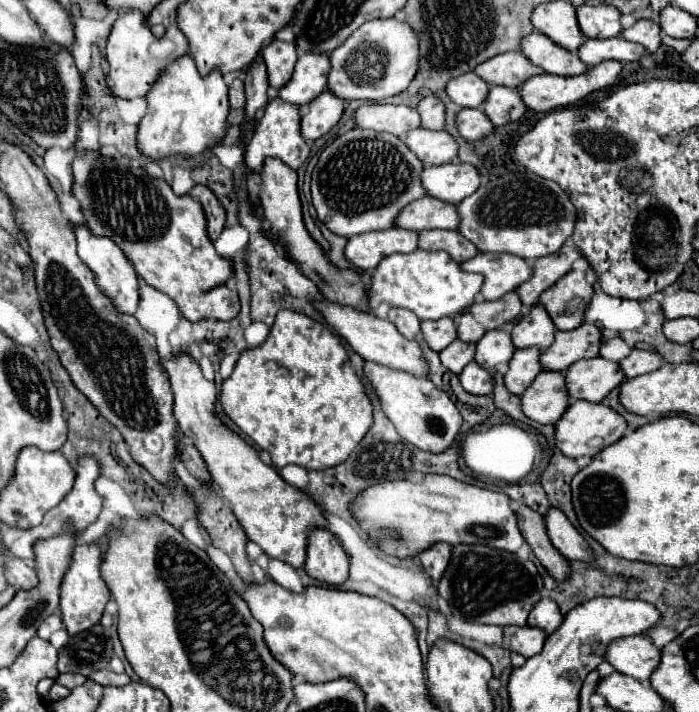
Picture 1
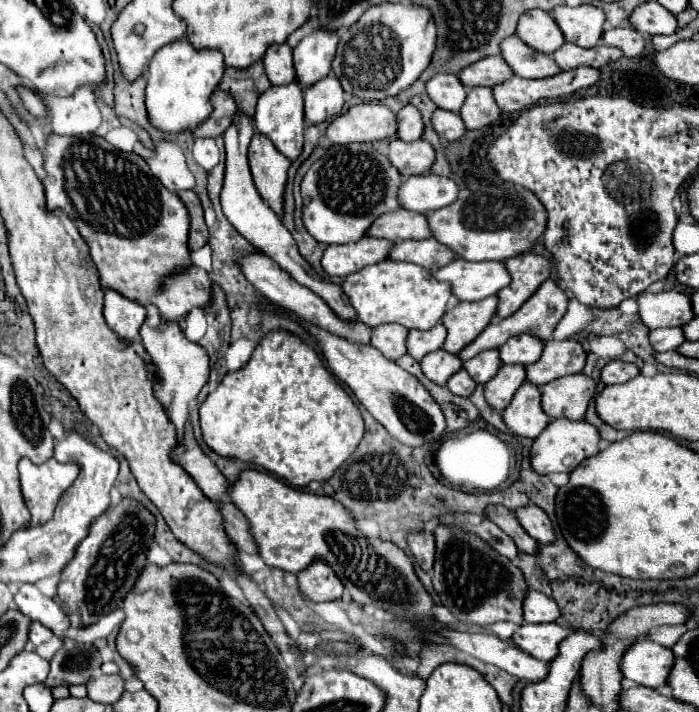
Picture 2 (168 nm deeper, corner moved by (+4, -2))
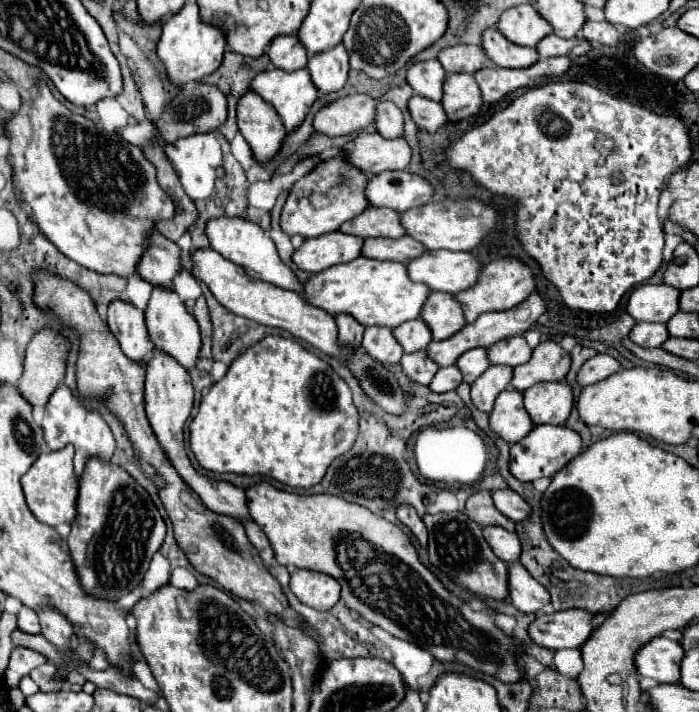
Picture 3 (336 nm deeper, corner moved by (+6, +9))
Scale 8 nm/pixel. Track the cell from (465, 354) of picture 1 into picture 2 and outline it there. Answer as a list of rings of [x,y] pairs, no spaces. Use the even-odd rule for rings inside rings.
[[[442,348],[432,352],[432,354],[426,354],[422,360],[422,370],[424,374],[436,382],[436,384],[446,384],[448,378],[452,374],[456,374],[460,368],[462,368],[462,360],[458,354],[450,354],[450,352],[444,352]]]

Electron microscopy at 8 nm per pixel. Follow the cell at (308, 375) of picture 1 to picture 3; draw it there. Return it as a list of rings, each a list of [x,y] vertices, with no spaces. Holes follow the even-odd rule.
[[[274,335],[240,353],[224,379],[210,387],[198,415],[190,423],[190,451],[206,471],[262,475],[288,487],[310,489],[322,481],[330,463],[354,445],[356,433],[358,411],[348,385],[338,373],[296,341]]]

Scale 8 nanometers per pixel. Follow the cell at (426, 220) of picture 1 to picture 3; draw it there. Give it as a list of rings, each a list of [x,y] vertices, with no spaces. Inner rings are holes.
[[[382,207],[364,209],[358,217],[344,223],[338,231],[350,233],[350,235],[356,235],[362,239],[368,239],[368,237],[398,239],[404,235],[402,225],[400,225],[400,215],[392,209],[382,209]]]

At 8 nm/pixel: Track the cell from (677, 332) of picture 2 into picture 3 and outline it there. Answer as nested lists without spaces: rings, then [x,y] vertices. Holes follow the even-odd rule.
[[[636,323],[628,335],[640,347],[660,347],[668,339],[664,323]]]

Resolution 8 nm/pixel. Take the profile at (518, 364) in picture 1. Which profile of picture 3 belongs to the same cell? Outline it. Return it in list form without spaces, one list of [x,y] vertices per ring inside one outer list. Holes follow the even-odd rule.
[[[492,365],[492,367],[488,367],[488,369],[472,383],[472,391],[470,391],[472,403],[474,403],[480,411],[490,413],[492,407],[494,407],[494,399],[498,397],[498,393],[502,393],[504,389],[508,389],[512,371],[514,371],[514,369],[510,369],[510,367],[506,367],[506,365]]]

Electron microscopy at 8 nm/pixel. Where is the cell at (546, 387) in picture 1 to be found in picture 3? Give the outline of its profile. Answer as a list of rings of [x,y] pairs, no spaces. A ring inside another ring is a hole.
[[[508,389],[500,397],[496,397],[488,423],[490,429],[506,443],[512,445],[522,441],[522,437],[532,431],[530,415],[522,405],[522,393],[518,393],[516,389]]]

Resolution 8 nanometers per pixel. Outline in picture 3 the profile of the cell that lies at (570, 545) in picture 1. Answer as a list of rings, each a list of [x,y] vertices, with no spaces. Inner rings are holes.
[[[494,489],[494,491],[490,491],[490,495],[492,495],[496,509],[500,513],[504,513],[504,517],[518,523],[530,515],[530,505],[518,493],[514,493],[510,489]]]

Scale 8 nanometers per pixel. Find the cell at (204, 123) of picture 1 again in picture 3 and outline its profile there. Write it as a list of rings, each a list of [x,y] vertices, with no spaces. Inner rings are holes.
[[[186,3],[176,15],[166,19],[162,27],[162,37],[158,41],[158,57],[166,65],[170,81],[176,85],[198,81],[204,75],[218,69],[224,57],[224,49],[226,49],[224,31],[216,25],[202,21],[198,3]]]

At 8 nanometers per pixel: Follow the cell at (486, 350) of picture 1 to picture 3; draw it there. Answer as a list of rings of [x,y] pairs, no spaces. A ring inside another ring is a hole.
[[[470,349],[458,357],[456,365],[462,371],[464,383],[472,385],[472,381],[476,381],[488,369],[490,363],[486,359],[486,349]]]

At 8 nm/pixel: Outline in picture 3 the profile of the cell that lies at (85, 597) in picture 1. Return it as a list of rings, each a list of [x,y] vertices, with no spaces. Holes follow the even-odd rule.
[[[92,457],[90,461],[86,461],[86,469],[80,477],[78,517],[72,523],[72,531],[66,539],[80,583],[86,593],[108,601],[118,601],[122,595],[134,591],[142,583],[144,573],[148,571],[150,559],[164,543],[164,537],[166,537],[166,523],[162,515],[152,503],[148,491],[142,485],[138,485],[130,477],[130,473],[126,473],[122,467],[110,461],[102,461],[100,457]]]

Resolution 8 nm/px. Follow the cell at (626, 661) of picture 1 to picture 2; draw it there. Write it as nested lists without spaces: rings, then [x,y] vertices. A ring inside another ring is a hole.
[[[648,638],[634,642],[622,656],[620,670],[626,678],[640,686],[658,688],[666,684],[670,668],[674,664],[674,654]]]

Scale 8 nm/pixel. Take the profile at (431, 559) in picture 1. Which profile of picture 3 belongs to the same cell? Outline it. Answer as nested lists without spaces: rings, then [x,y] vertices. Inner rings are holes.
[[[400,505],[400,507],[396,509],[396,517],[398,517],[398,521],[400,521],[402,525],[406,525],[406,527],[414,533],[414,537],[418,539],[418,543],[420,543],[422,547],[426,547],[426,539],[428,539],[426,525],[422,523],[422,519],[420,519],[418,513],[414,511],[414,507],[410,507],[410,505]]]

